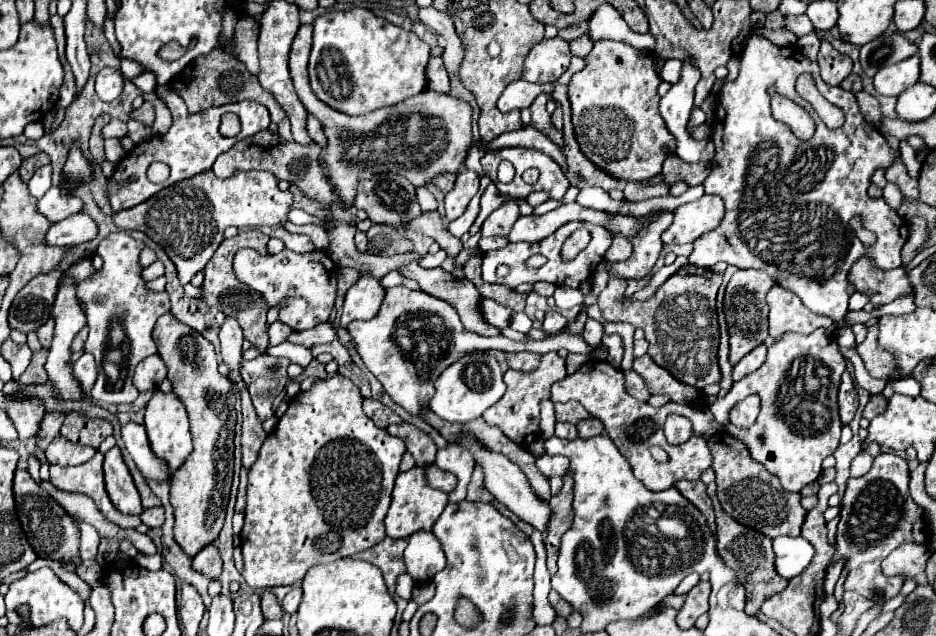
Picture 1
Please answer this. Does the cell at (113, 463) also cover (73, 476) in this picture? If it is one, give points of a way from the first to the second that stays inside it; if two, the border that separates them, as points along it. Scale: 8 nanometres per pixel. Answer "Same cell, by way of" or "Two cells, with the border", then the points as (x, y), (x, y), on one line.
Two cells, with the border (104, 454), (104, 485), (112, 505), (124, 515), (140, 516)

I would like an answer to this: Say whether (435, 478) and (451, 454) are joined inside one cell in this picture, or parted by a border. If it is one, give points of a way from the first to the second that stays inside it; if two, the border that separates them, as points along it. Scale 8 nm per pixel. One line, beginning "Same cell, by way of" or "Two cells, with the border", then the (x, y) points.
Two cells, with the border (433, 464), (436, 464), (436, 467), (438, 467), (438, 469), (450, 472), (452, 473), (452, 475), (455, 475), (457, 477), (456, 488), (449, 494)

